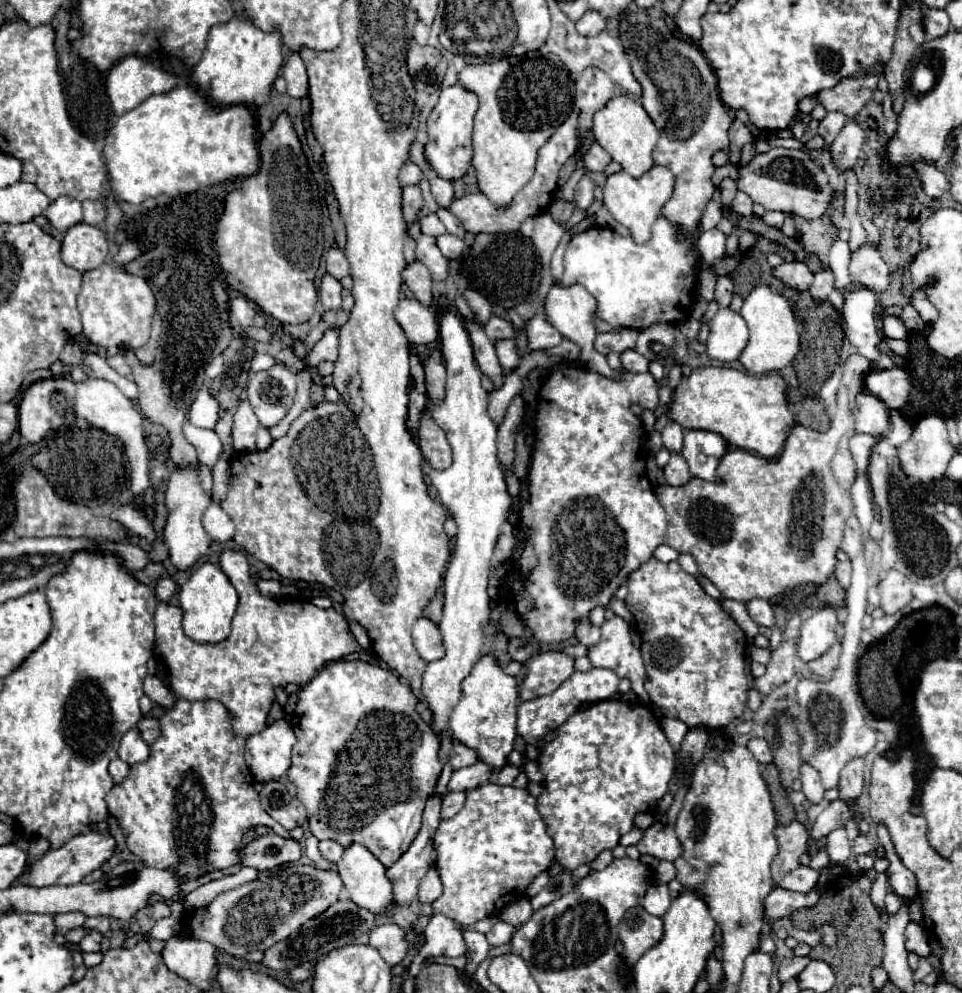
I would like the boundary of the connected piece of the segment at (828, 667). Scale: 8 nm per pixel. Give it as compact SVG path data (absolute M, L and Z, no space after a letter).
M835 643L827 653L823 653L823 657L815 659L809 663L809 669L813 675L817 677L829 677L835 669L837 669L837 661L839 661L839 649L841 645Z

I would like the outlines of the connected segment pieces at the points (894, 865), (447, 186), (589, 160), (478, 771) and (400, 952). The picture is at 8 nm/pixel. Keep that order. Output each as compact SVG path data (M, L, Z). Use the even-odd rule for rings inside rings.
M877 825L877 837L879 837L879 843L885 847L887 851L887 861L889 861L889 869L887 869L887 877L889 877L889 883L891 883L891 889L895 895L899 895L903 899L903 903L909 903L915 895L917 895L917 881L915 881L915 875L913 871L909 871L899 855L895 853L895 847L889 839L889 833L885 829L885 825Z
M433 175L429 179L429 187L431 187L431 195L437 201L439 207L449 207L453 201L453 185L447 179L441 179L437 175Z
M593 143L585 155L587 171L603 171L609 163L611 163L611 157L603 151L603 147L599 143Z
M477 761L471 767L463 767L463 769L455 771L447 789L449 791L469 791L469 789L489 783L493 775L495 775L495 771L491 765L487 765L485 761Z
M385 923L385 925L375 927L371 931L369 945L375 947L381 953L381 957L385 959L385 963L391 967L399 965L409 951L409 943L405 939L405 929L401 929L395 923Z

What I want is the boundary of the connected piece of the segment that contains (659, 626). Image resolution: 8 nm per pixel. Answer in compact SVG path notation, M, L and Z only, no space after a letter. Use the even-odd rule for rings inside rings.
M655 557L647 559L629 575L627 589L629 593L625 597L625 607L631 611L639 627L643 641L641 655L647 669L645 691L649 693L653 705L657 705L665 717L679 719L687 727L709 725L717 729L743 717L747 709L747 689L751 687L751 679L747 675L745 663L747 637L741 627L721 609L715 599L703 591L693 575L679 567L677 561L661 563Z

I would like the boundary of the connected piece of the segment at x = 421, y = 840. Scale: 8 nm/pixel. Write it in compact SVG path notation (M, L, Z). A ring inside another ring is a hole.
M431 795L427 799L425 811L423 811L423 825L409 849L395 861L391 869L387 869L387 877L393 883L393 895L395 903L409 905L417 897L417 887L427 869L433 865L431 853L433 853L433 835L441 821L441 795Z

